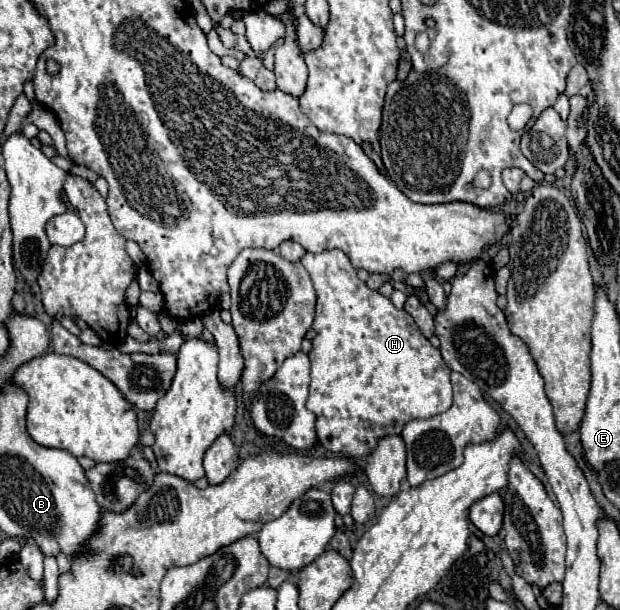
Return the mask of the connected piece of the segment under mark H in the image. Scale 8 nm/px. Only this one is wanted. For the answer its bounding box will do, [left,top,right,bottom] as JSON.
[301,250,451,458]

